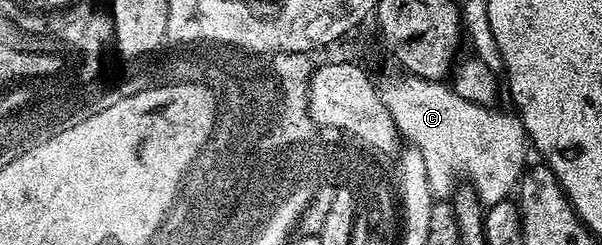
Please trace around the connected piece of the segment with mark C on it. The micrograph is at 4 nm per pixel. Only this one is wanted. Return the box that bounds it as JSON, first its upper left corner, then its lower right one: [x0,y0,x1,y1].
[379,73,527,206]

